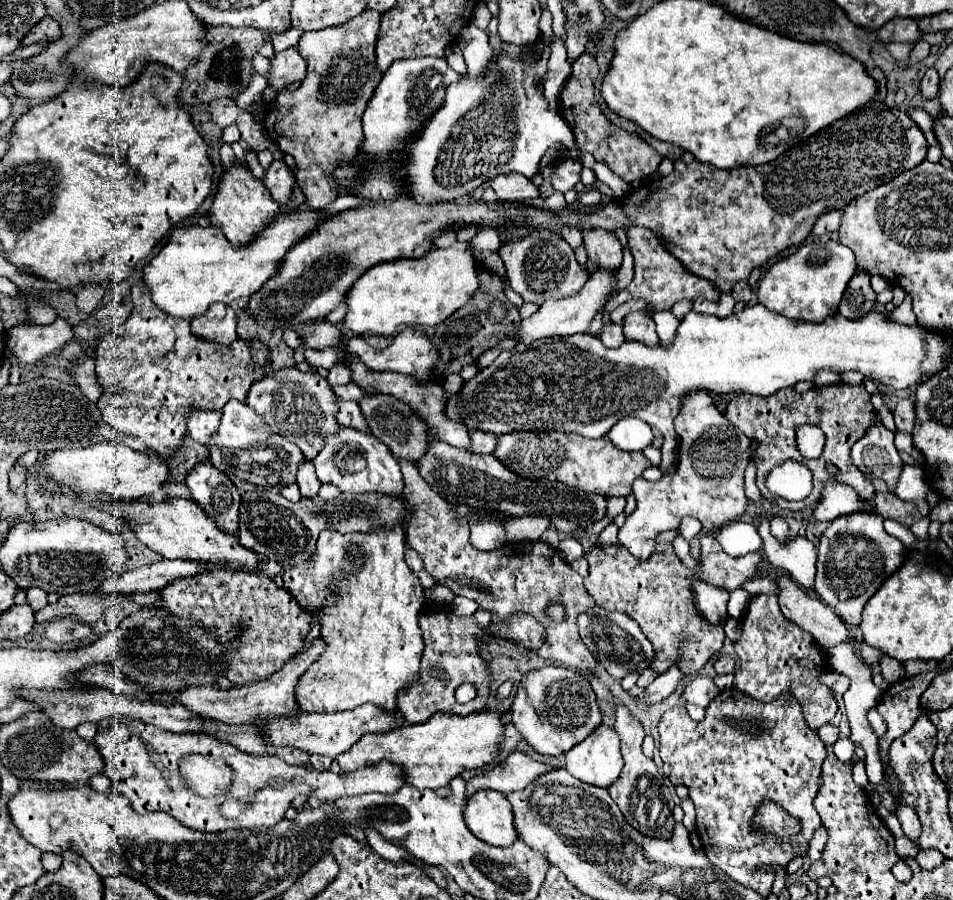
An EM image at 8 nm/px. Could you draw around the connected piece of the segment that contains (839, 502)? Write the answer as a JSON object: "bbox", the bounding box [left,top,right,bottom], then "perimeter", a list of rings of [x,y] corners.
{"bbox":[813,483,873,523],"perimeter":[[[831,483],[825,487],[821,503],[813,511],[813,517],[819,523],[831,523],[841,515],[849,515],[855,511],[873,511],[873,509],[865,501],[861,501],[851,487]]]}

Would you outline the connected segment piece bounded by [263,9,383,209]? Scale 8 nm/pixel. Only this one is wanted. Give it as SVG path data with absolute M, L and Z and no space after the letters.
M365 9L363 15L337 25L325 27L319 31L307 31L299 39L299 51L309 65L309 75L295 91L283 91L275 103L267 109L263 119L263 129L267 135L281 147L283 153L293 155L297 163L297 183L307 197L307 203L313 209L323 209L331 201L337 199L339 187L337 181L331 179L331 171L337 167L339 161L351 161L357 155L363 131L361 131L361 115L371 99L377 83L381 81L383 73L375 67L375 43L379 33L379 13Z

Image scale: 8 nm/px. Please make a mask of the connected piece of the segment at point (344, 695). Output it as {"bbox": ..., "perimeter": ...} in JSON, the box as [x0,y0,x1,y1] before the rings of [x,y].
{"bbox":[285,523,425,713],"perimeter":[[[397,523],[391,529],[375,529],[369,533],[323,531],[309,563],[285,569],[285,589],[293,593],[299,605],[311,609],[311,613],[321,609],[321,637],[327,643],[321,659],[303,673],[297,685],[297,701],[305,713],[347,711],[363,703],[375,703],[381,709],[395,711],[397,691],[419,677],[423,639],[417,617],[425,597],[417,575],[405,563],[405,539],[403,523]]]}

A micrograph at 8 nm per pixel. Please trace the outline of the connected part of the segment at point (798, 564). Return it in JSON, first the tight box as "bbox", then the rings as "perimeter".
{"bbox":[759,512,817,589],"perimeter":[[[763,512],[759,521],[759,535],[763,539],[763,557],[773,567],[791,573],[791,577],[801,587],[813,589],[817,547],[805,537],[795,537],[789,545],[781,545],[769,531],[771,519],[769,512]]]}

